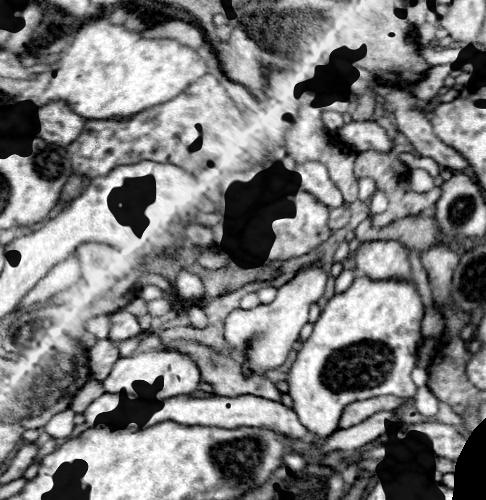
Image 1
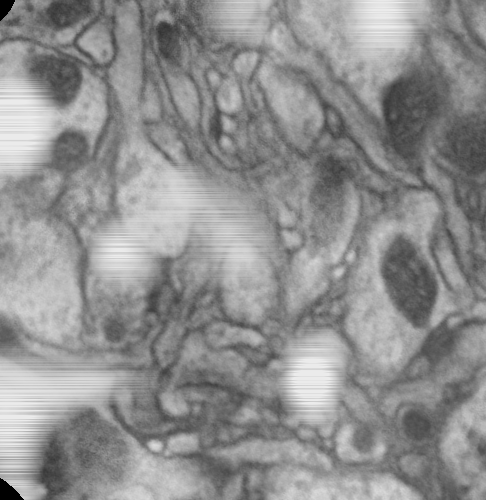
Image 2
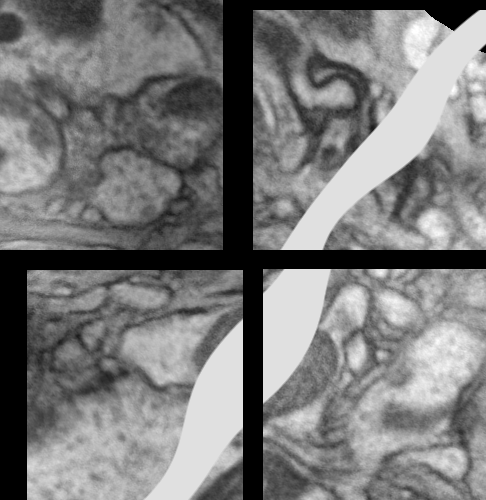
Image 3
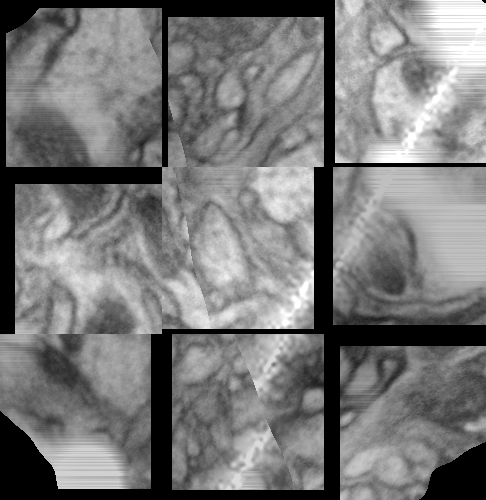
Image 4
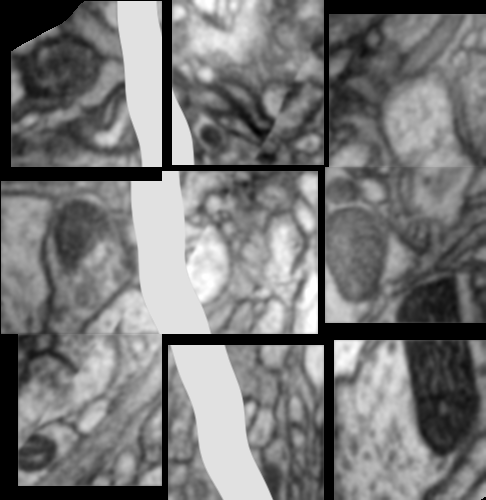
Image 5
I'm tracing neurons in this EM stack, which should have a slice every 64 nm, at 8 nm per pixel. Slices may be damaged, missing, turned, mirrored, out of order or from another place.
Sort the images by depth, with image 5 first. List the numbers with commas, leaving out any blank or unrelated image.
5, 3, 4, 2, 1

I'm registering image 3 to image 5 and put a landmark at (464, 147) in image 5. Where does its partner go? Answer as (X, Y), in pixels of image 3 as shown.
(456, 404)

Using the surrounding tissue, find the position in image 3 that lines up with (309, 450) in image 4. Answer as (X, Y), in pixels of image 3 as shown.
(462, 124)

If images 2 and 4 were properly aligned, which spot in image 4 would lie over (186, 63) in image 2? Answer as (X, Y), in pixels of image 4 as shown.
(284, 56)

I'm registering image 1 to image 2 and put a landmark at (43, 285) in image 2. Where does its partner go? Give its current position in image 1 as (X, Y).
(140, 78)

